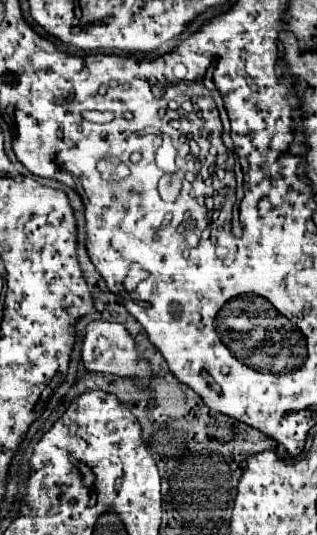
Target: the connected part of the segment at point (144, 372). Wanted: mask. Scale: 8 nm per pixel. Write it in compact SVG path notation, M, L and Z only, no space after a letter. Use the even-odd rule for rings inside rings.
M91 320L85 328L85 336L83 336L83 348L81 348L81 358L87 370L93 372L101 372L101 374L117 374L117 376L129 376L135 378L139 384L147 384L151 378L151 368L139 360L137 350L135 350L135 342L129 336L129 332L115 322L107 322L107 320Z

